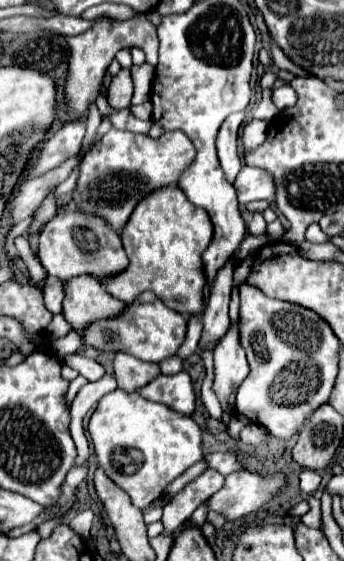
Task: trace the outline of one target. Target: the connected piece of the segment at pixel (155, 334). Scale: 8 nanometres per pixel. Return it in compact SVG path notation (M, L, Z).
M143 292L135 302L125 304L121 314L105 320L95 320L83 330L71 330L67 336L55 338L53 350L59 354L59 358L75 354L81 348L95 348L99 352L125 352L145 362L161 362L175 354L179 342L183 342L183 334L185 316L167 308L155 294Z

